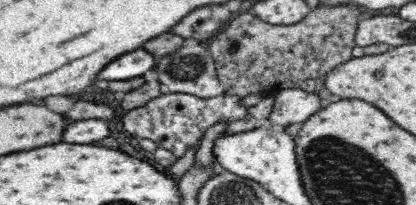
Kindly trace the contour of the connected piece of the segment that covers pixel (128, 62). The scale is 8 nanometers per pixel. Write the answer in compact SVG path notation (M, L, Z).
M143 48L132 50L124 56L114 58L114 62L106 64L98 72L95 80L128 80L137 76L142 76L144 72L152 70L155 65L156 56L146 52Z

